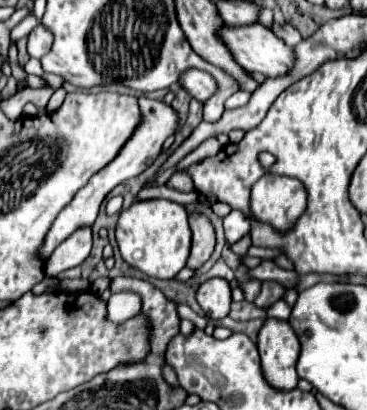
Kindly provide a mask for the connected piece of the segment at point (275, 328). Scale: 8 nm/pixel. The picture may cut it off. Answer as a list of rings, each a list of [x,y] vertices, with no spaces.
[[[268,318],[258,334],[262,374],[270,386],[288,392],[298,386],[296,360],[300,342],[288,322]]]

